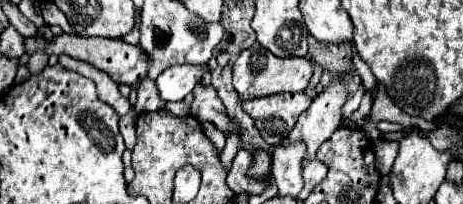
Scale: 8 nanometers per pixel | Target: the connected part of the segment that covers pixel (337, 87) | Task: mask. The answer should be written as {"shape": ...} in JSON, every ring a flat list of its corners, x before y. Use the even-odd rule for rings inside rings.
{"shape":[[336,82,328,88,324,88,322,94,318,94,310,108,298,118,292,134,282,142,284,146,294,144,294,142,304,142,306,144,306,154,302,160,302,166,306,166,312,158,316,158,318,148,322,142,326,142,334,130,340,128,342,124,342,106,346,102,348,88,344,82]]}

